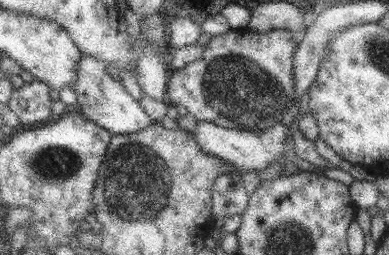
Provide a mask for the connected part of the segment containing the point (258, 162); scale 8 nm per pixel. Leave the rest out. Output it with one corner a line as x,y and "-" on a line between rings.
196,120
195,139
199,145
210,154
220,157
236,165
238,170
264,170
272,162
281,162
286,152
286,140
291,138
289,126
284,124
274,125
271,129
261,131
241,131
238,129
224,128
209,120

